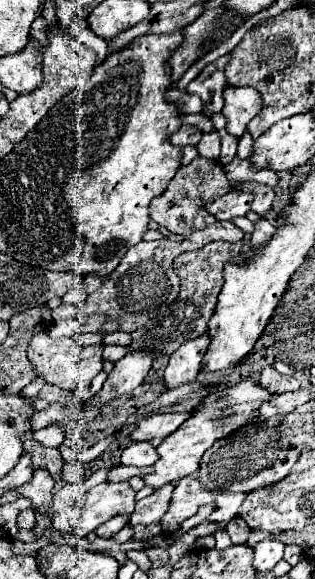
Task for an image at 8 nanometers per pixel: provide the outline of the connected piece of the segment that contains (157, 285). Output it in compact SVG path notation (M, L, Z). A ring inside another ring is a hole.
M216 221L212 227L206 227L204 231L196 231L192 235L188 235L184 241L142 241L134 247L128 249L126 257L120 261L120 265L106 277L100 275L88 275L84 281L84 289L88 293L88 299L84 301L84 305L78 311L78 317L88 317L88 315L96 315L102 313L108 319L104 321L104 325L98 329L98 333L108 335L114 331L126 331L132 333L140 327L144 327L144 323L148 323L150 319L156 317L158 307L174 303L178 299L178 291L180 291L180 277L174 271L174 259L184 253L184 251L196 251L202 249L204 245L208 245L210 241L240 241L244 237L242 229L238 229L234 223L230 221Z

